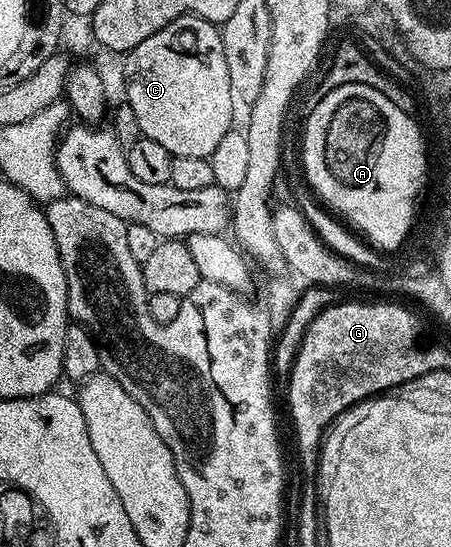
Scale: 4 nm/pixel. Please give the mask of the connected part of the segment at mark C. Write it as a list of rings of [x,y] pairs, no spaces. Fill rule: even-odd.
[[[179,17],[162,27],[162,31],[154,31],[150,39],[142,39],[125,61],[128,61],[124,65],[128,72],[126,103],[134,107],[141,134],[154,139],[154,143],[162,143],[173,157],[211,157],[222,135],[234,125],[230,74],[226,71],[220,29],[201,17]]]

